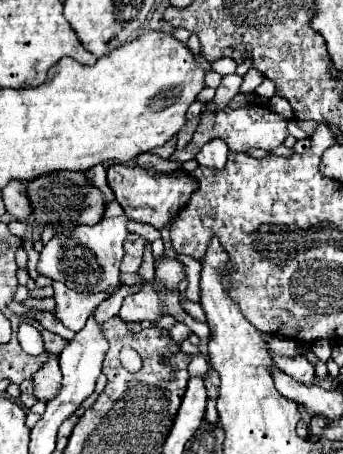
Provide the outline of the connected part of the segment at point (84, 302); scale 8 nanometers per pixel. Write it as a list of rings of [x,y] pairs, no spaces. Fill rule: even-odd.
[[[54,281],[54,299],[56,299],[56,317],[72,331],[80,331],[90,317],[90,313],[116,289],[120,289],[122,283],[116,287],[108,287],[102,293],[76,293],[68,289],[64,283]]]

